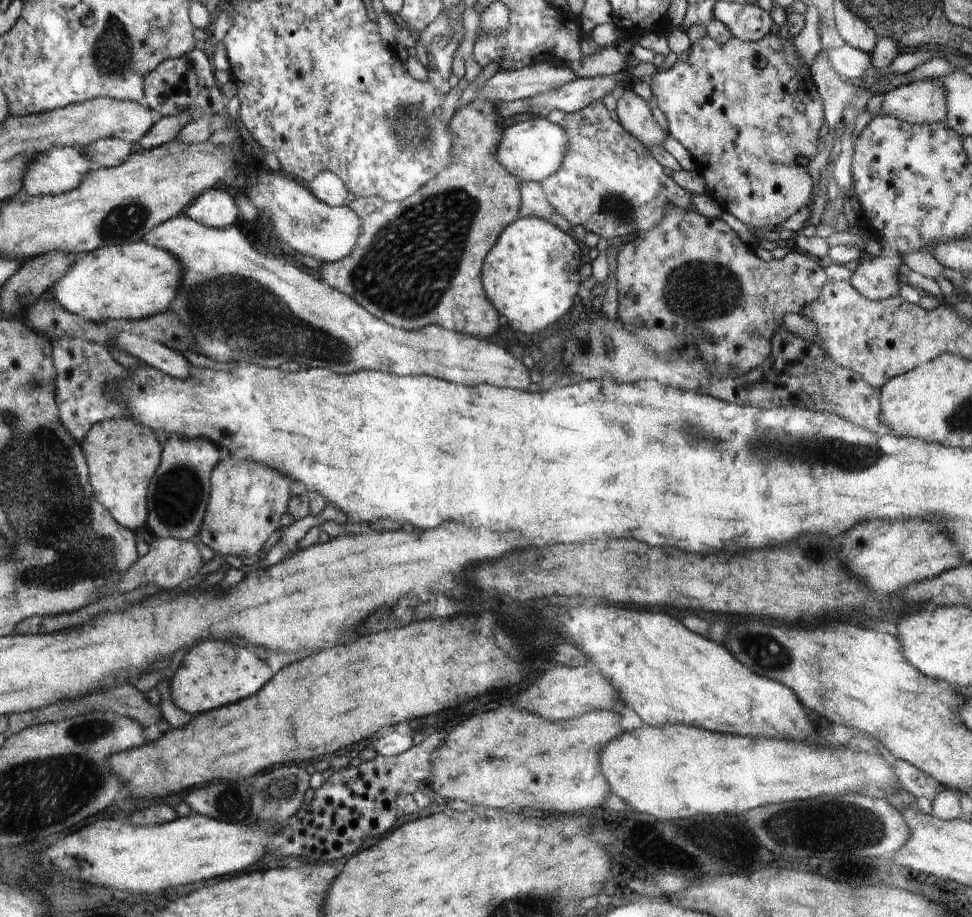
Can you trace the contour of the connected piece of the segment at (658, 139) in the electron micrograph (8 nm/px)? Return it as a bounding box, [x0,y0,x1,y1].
[615,86,669,148]

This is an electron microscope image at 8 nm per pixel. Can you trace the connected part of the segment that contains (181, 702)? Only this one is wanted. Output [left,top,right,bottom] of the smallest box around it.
[174,640,272,714]

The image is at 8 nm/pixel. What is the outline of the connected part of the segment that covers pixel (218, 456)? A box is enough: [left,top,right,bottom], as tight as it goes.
[149,436,230,539]

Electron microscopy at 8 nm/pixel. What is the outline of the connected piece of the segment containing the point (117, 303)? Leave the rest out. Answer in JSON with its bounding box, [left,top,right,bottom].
[50,244,184,323]

